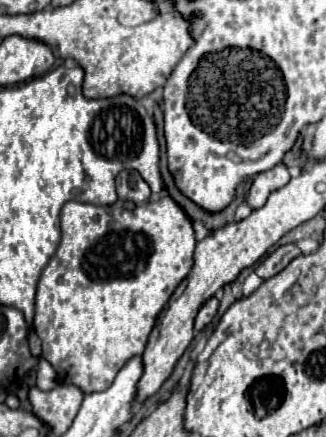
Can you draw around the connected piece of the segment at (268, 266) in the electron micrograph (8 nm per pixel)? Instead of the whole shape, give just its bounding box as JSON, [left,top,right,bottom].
[255,242,301,280]

